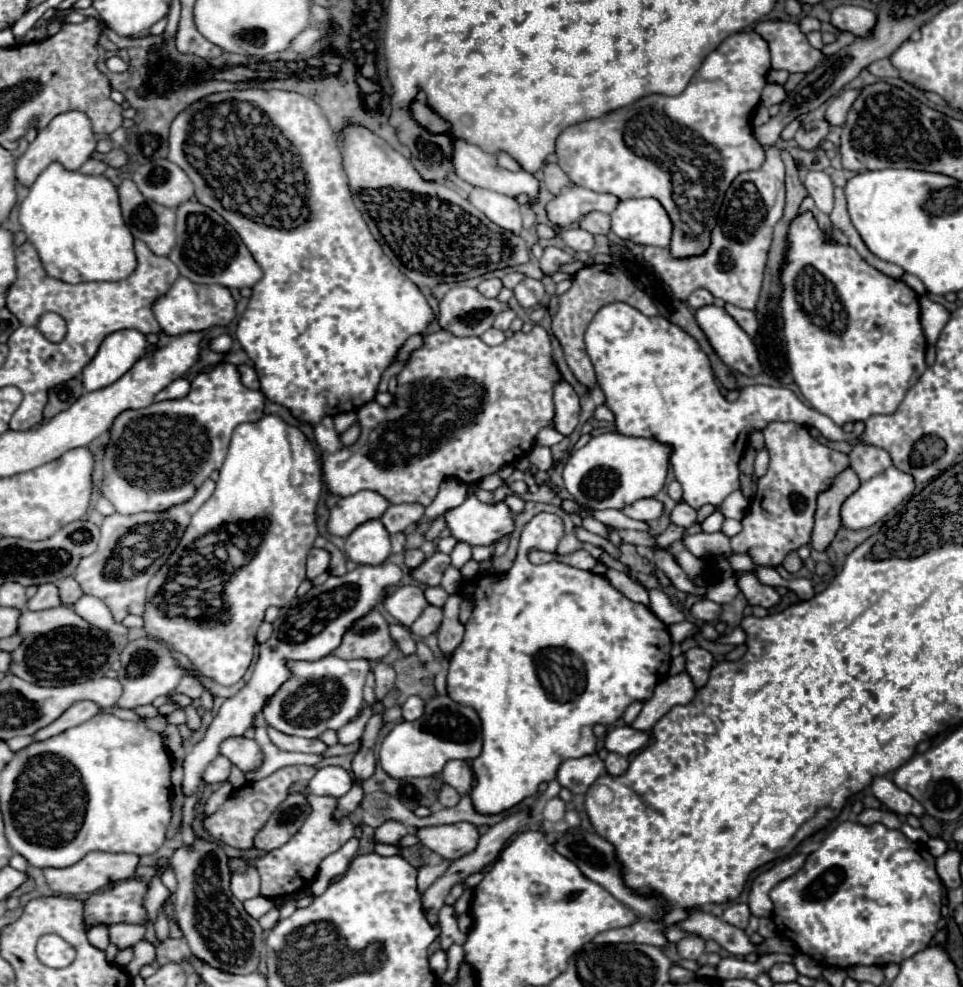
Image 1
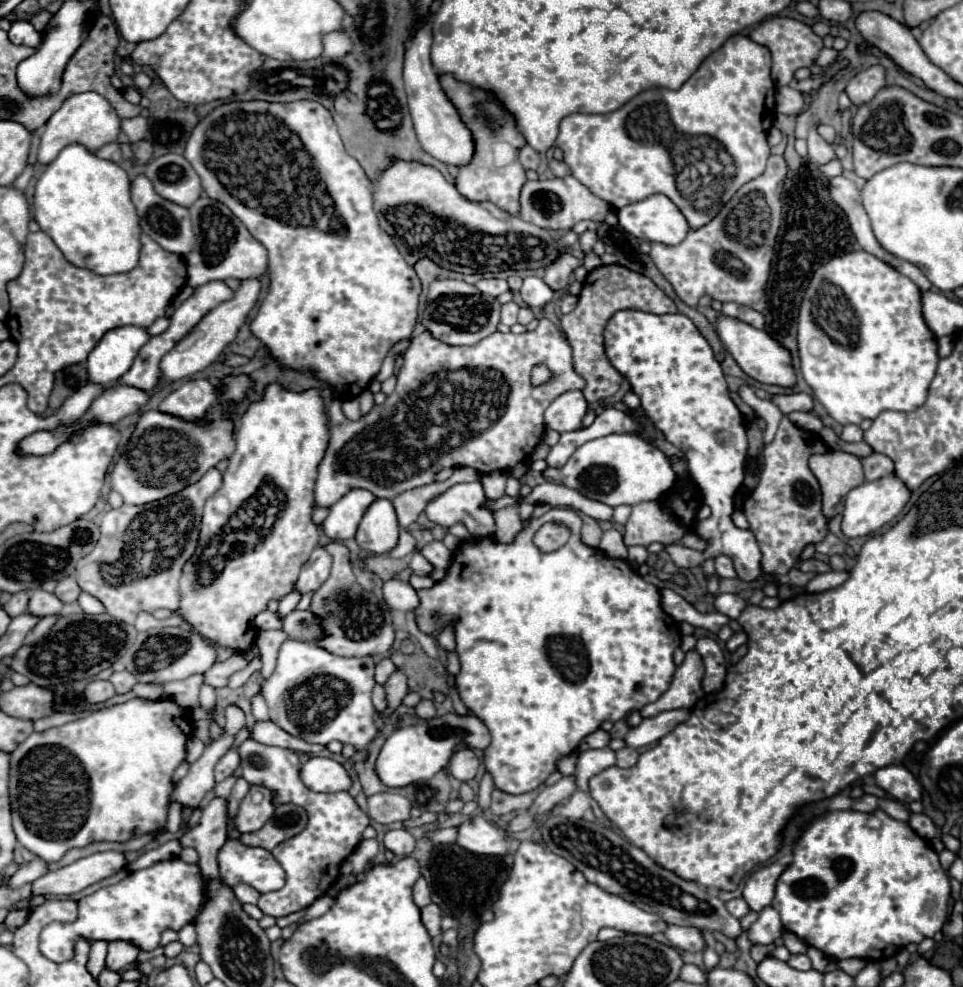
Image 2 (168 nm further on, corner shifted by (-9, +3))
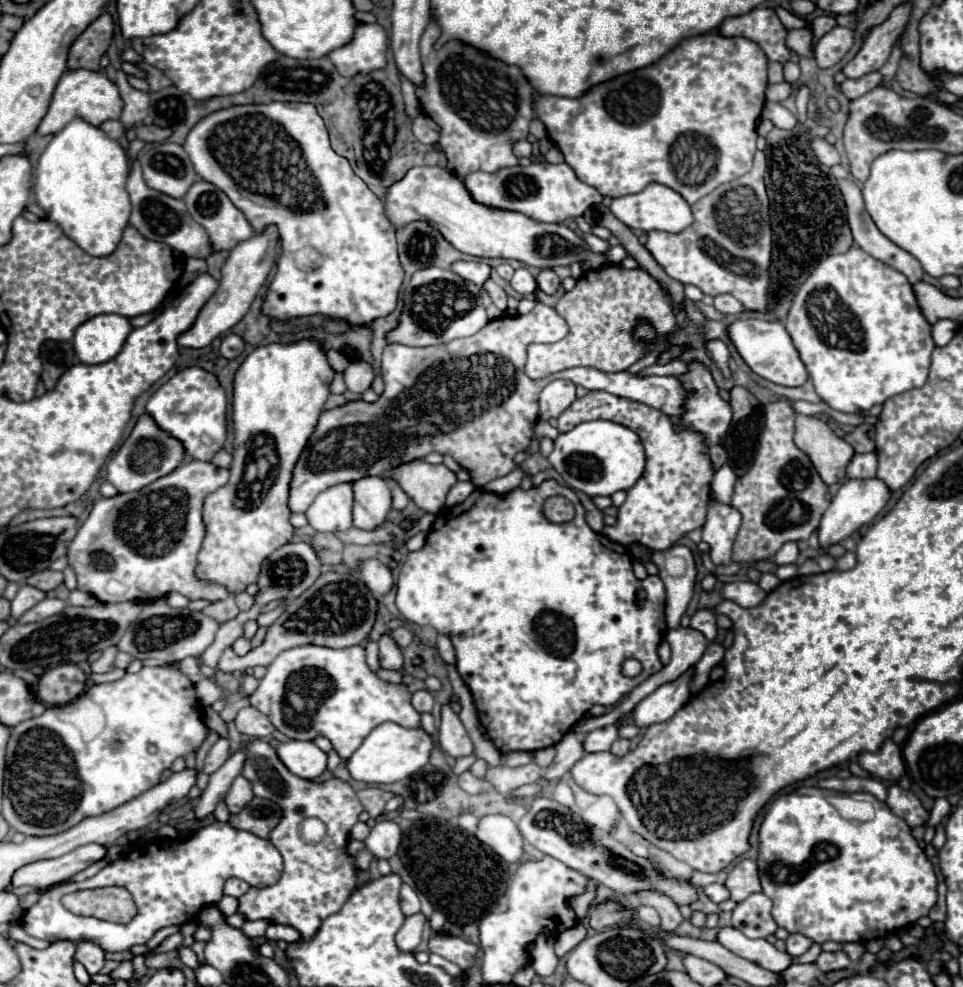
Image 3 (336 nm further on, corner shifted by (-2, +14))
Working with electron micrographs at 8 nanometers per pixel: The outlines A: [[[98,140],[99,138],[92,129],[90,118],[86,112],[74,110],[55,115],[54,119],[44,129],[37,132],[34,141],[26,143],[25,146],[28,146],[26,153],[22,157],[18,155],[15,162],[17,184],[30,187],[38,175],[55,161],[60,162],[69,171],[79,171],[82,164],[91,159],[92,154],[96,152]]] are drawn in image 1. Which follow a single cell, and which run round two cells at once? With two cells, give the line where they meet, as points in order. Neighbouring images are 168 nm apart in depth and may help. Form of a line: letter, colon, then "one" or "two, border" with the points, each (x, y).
A: one

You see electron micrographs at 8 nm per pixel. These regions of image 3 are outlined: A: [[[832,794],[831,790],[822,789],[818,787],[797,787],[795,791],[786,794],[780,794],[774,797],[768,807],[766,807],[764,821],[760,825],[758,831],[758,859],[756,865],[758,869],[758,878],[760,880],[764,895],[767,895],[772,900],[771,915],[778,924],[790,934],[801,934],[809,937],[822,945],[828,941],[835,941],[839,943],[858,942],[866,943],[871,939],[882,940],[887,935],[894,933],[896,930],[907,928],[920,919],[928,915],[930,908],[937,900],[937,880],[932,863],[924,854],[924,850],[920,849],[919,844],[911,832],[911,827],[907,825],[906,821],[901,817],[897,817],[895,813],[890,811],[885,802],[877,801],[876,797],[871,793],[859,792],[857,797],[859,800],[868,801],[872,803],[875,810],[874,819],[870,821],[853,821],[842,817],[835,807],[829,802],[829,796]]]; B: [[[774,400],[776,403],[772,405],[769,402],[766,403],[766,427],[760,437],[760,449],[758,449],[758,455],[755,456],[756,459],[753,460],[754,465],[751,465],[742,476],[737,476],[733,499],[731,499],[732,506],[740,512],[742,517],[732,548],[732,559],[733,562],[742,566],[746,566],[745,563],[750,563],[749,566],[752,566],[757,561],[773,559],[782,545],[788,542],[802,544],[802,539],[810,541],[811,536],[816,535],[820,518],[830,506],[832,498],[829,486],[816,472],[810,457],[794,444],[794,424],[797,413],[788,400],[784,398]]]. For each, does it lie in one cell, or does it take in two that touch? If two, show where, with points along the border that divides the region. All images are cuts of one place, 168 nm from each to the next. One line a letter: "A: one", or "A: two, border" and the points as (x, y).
A: one
B: one

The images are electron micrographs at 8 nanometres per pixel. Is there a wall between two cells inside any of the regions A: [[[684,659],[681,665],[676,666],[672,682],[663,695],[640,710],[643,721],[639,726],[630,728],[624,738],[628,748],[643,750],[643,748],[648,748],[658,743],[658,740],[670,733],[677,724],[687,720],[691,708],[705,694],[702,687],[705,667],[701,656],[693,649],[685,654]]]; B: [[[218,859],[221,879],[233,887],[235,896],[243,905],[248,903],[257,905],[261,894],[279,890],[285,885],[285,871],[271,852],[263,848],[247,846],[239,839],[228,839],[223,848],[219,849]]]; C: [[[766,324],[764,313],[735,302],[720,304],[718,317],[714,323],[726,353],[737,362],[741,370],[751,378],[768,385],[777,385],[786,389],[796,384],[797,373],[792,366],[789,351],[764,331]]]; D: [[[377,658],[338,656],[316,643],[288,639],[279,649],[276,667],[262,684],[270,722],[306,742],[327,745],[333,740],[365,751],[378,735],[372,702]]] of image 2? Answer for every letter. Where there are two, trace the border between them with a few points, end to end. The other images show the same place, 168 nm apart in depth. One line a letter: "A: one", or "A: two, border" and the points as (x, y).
A: two, border (690, 710), (683, 707), (666, 709), (643, 719)
B: two, border (233, 887), (237, 883), (244, 882), (261, 893)
C: two, border (719, 312), (745, 321), (751, 326), (763, 329)
D: one

